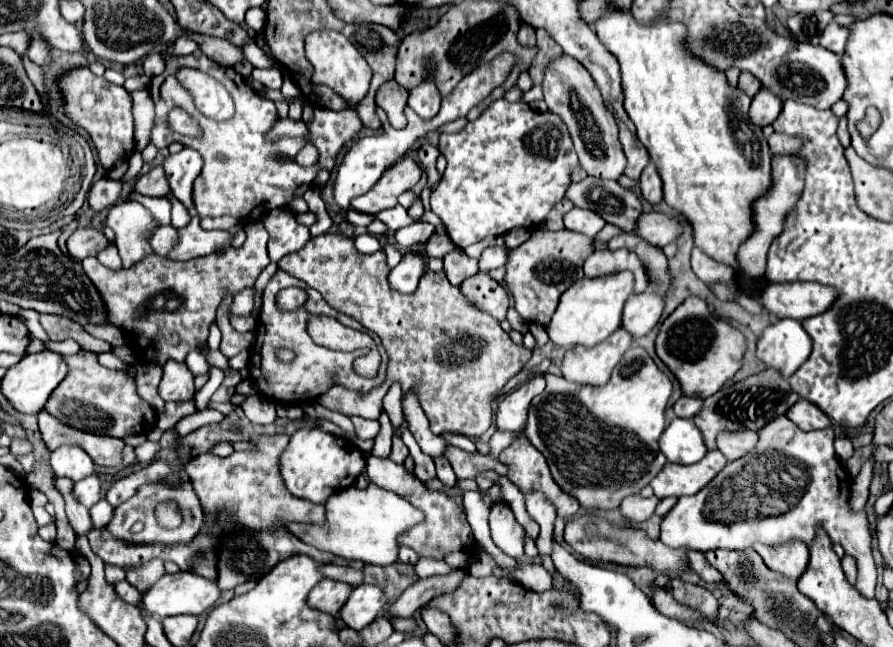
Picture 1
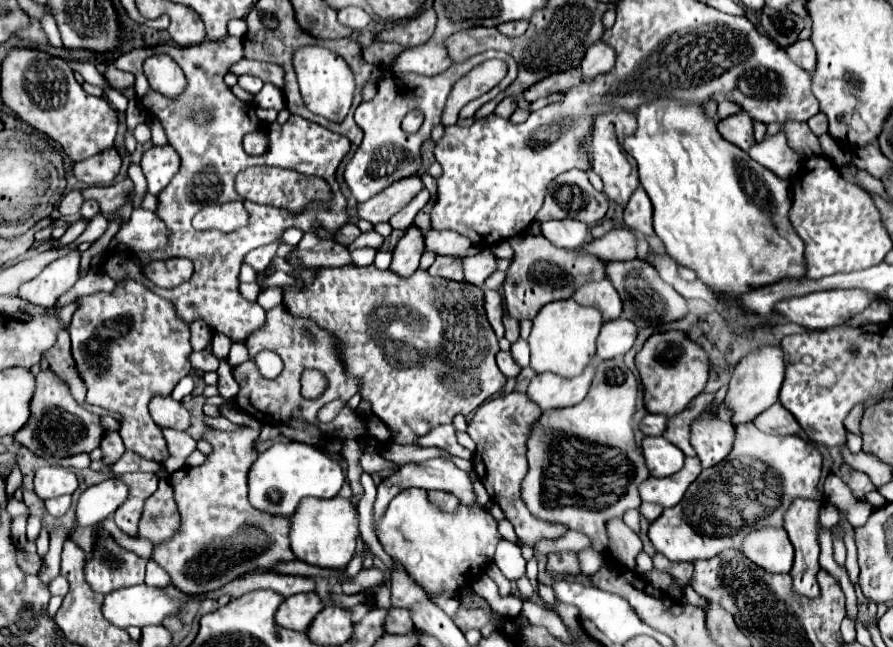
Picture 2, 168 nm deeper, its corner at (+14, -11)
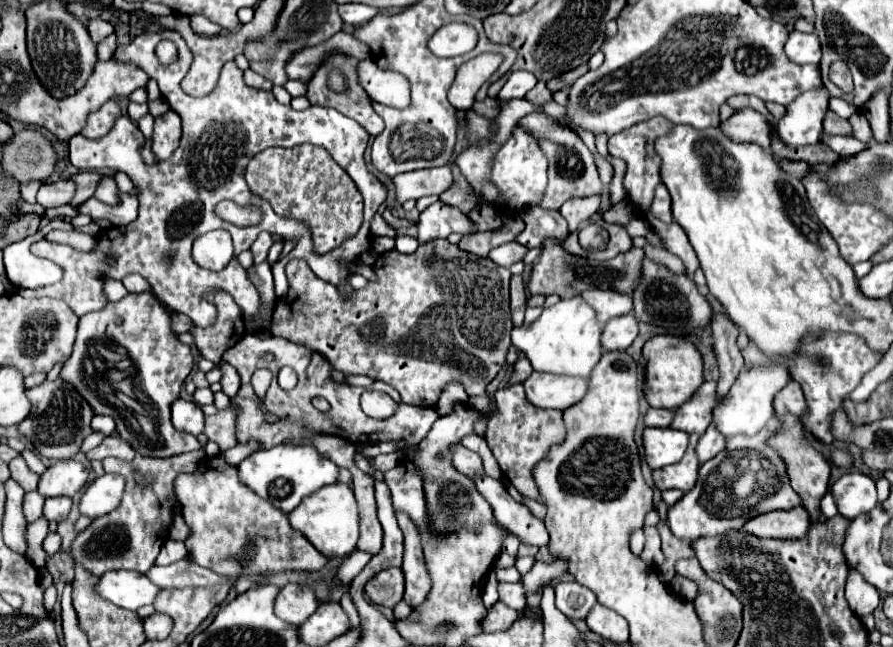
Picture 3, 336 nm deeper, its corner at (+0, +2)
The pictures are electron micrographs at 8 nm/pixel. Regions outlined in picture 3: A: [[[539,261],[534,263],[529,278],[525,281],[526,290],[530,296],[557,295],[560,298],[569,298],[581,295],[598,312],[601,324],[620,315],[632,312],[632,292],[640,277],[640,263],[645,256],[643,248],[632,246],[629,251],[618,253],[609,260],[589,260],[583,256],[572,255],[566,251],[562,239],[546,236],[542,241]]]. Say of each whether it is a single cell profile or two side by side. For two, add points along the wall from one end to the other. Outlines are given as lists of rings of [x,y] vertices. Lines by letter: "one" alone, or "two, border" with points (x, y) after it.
A: two, border (630, 293), (609, 287), (588, 287), (579, 294)

